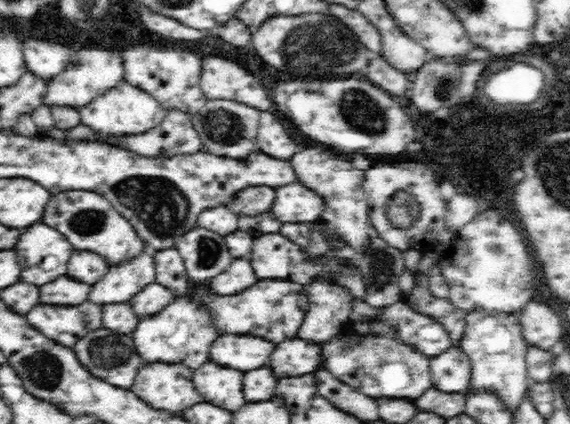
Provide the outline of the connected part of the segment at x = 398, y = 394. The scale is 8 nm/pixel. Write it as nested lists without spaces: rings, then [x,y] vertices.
[[[347,327],[324,344],[324,352],[323,366],[333,376],[377,400],[385,397],[417,400],[435,386],[432,357],[396,337],[381,333],[361,334]]]

